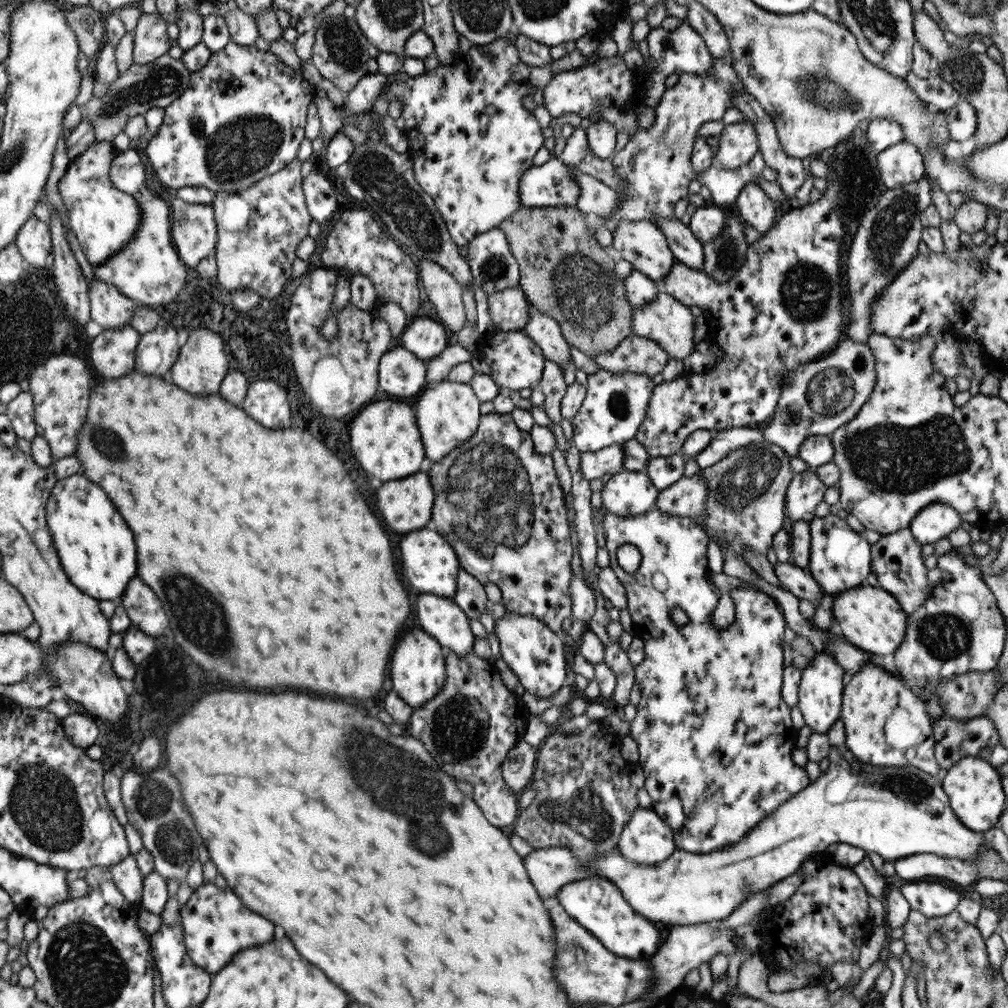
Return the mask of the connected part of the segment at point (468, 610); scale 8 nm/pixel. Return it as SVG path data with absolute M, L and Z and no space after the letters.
M459 569L456 576L457 590L451 599L470 620L478 619L487 610L484 586L468 572Z

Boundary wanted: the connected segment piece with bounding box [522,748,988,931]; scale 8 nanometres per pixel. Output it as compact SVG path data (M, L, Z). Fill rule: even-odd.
M836 748L828 752L829 764L815 781L805 786L795 796L776 806L772 813L763 817L735 845L712 850L707 854L686 853L675 849L664 862L657 865L635 865L625 860L617 848L598 852L592 860L578 860L566 848L533 849L524 858L525 872L541 900L556 898L557 891L567 883L587 877L601 877L612 882L641 917L667 930L673 925L685 926L707 923L725 918L733 908L743 904L754 892L759 892L787 878L808 856L824 854L826 846L834 842L844 842L864 850L865 854L875 852L890 864L893 859L912 854L934 854L943 858L968 860L974 858L978 850L988 848L983 841L983 833L970 831L957 820L943 792L942 785L935 778L914 766L871 767L867 772L849 768Z

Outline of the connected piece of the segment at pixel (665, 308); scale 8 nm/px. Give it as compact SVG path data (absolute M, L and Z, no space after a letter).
M659 287L655 298L643 306L632 307L631 333L653 340L668 354L668 358L682 361L693 350L693 322L695 317L689 307L683 306Z

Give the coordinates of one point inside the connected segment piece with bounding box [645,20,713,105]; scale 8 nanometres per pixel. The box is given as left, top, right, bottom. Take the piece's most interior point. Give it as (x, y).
(682, 50)

